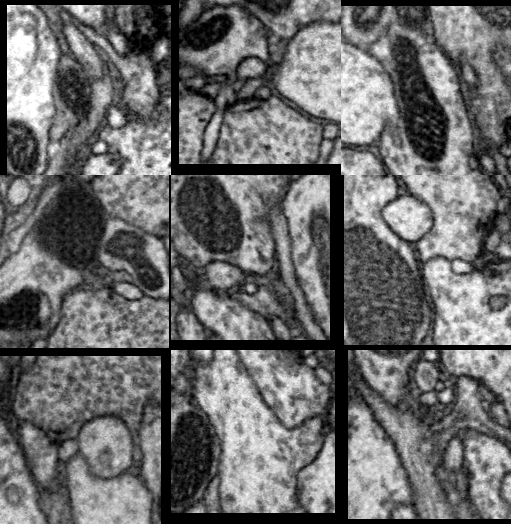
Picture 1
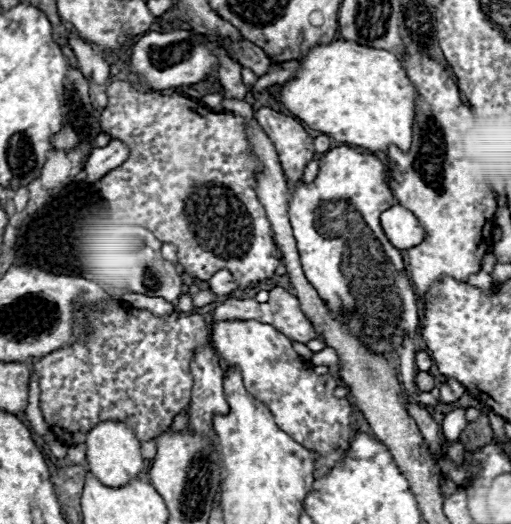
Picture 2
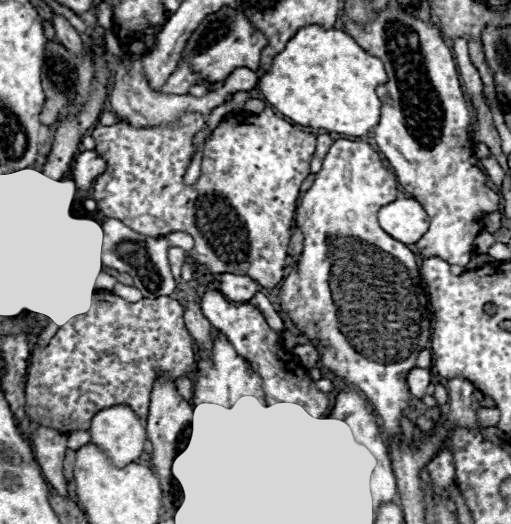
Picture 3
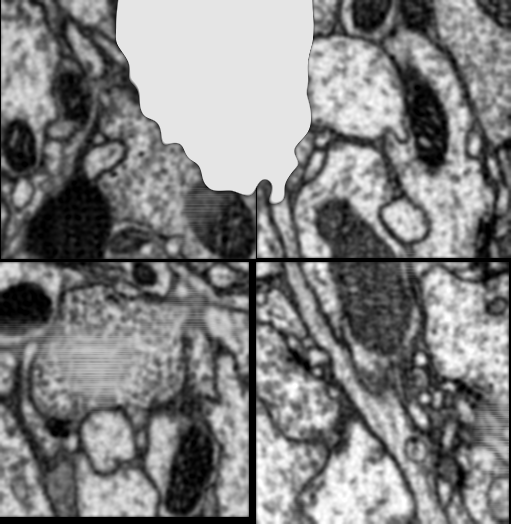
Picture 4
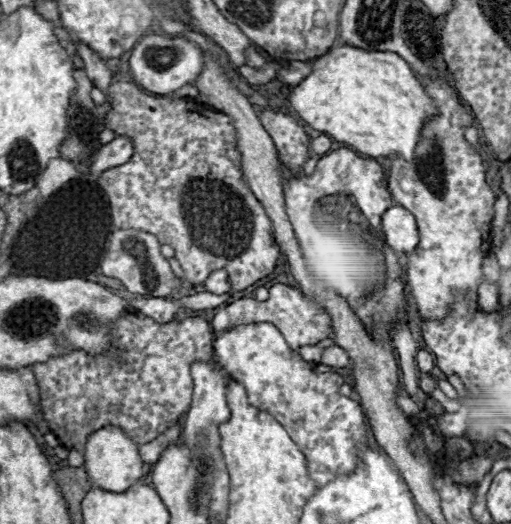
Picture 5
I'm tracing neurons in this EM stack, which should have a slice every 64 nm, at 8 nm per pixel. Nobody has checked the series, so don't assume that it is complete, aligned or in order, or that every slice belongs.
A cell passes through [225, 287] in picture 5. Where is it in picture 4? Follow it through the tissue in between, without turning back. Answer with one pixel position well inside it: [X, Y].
[220, 275]

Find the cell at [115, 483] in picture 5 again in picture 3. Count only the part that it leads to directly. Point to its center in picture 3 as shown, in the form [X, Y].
[121, 434]

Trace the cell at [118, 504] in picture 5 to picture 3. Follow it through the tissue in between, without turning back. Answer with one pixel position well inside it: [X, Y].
[122, 504]

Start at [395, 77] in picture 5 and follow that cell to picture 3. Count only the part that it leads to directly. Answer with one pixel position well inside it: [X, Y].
[323, 79]

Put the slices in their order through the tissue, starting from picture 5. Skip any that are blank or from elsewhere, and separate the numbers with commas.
5, 2, 4, 1, 3

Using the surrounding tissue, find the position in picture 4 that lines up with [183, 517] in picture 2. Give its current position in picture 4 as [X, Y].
[176, 510]

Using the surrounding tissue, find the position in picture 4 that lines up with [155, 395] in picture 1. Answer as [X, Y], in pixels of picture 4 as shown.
[158, 382]

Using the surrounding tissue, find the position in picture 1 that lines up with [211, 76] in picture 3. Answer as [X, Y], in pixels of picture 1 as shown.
[219, 65]

